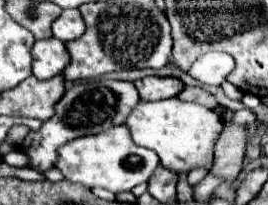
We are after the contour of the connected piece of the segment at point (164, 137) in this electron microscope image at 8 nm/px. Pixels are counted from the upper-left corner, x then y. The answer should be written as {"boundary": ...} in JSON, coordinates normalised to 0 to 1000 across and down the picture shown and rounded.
{"boundary":[[[664,473],[597,483],[597,493],[522,493],[515,522],[478,561],[470,610],[493,639],[493,678],[590,746],[604,815],[649,844],[709,844],[716,824],[761,815],[791,824],[799,805],[799,698],[828,639],[828,571],[791,532],[679,493]]]}

